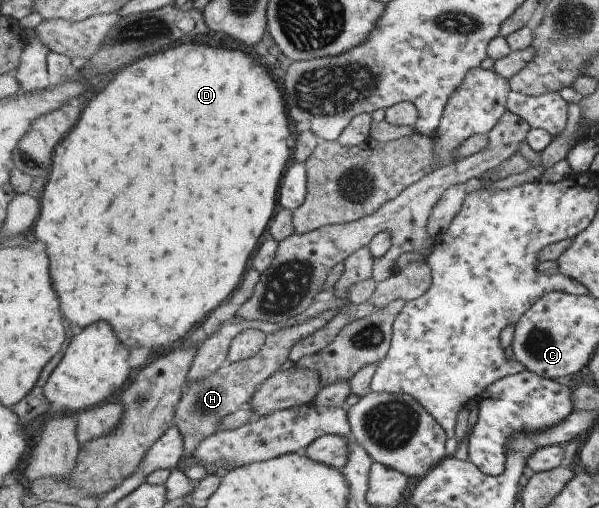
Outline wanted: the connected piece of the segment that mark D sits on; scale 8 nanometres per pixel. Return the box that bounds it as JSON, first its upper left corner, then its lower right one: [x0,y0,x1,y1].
[34,42,292,414]

